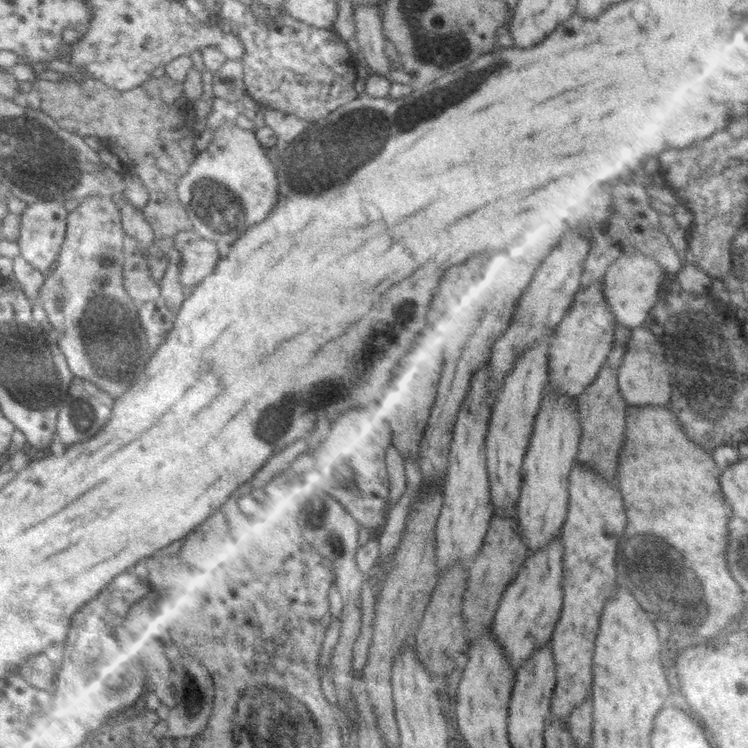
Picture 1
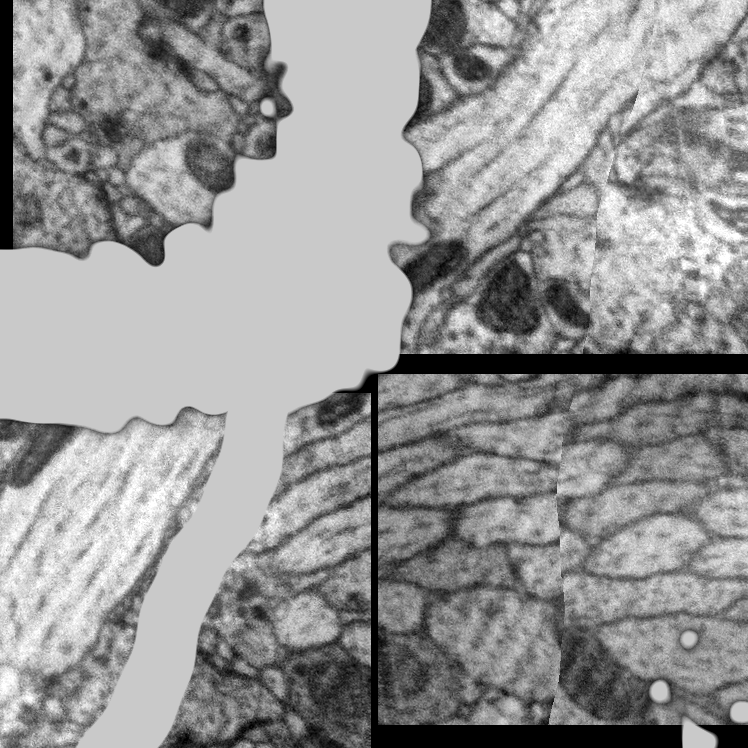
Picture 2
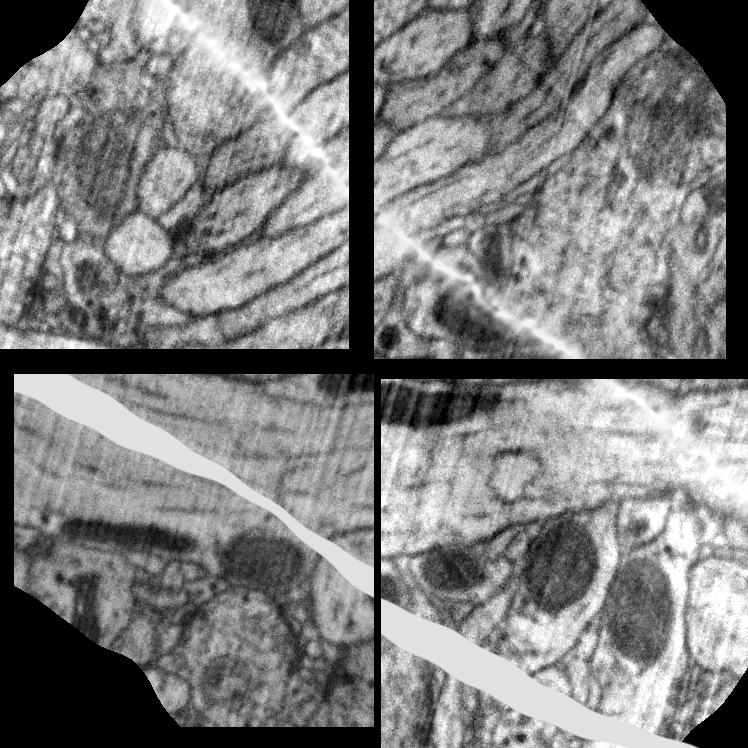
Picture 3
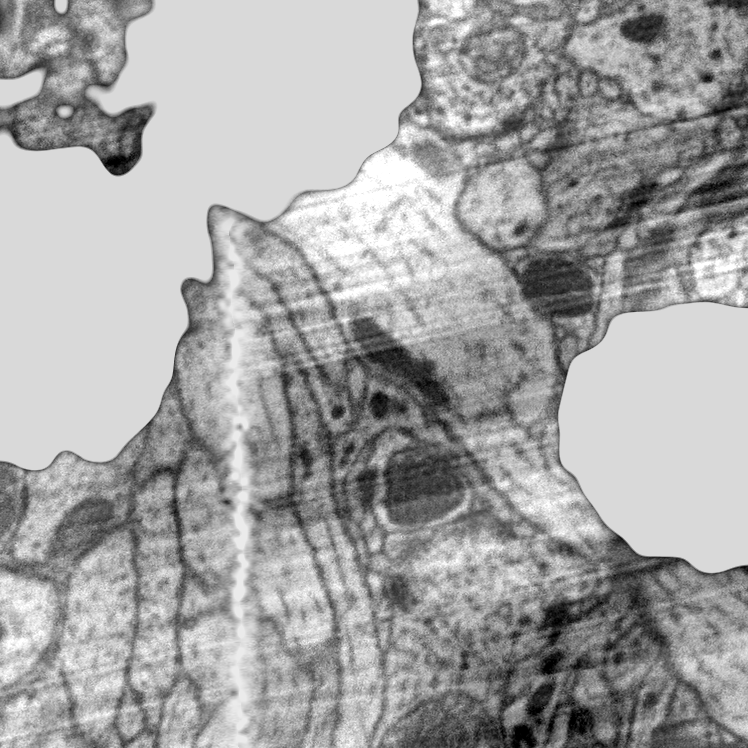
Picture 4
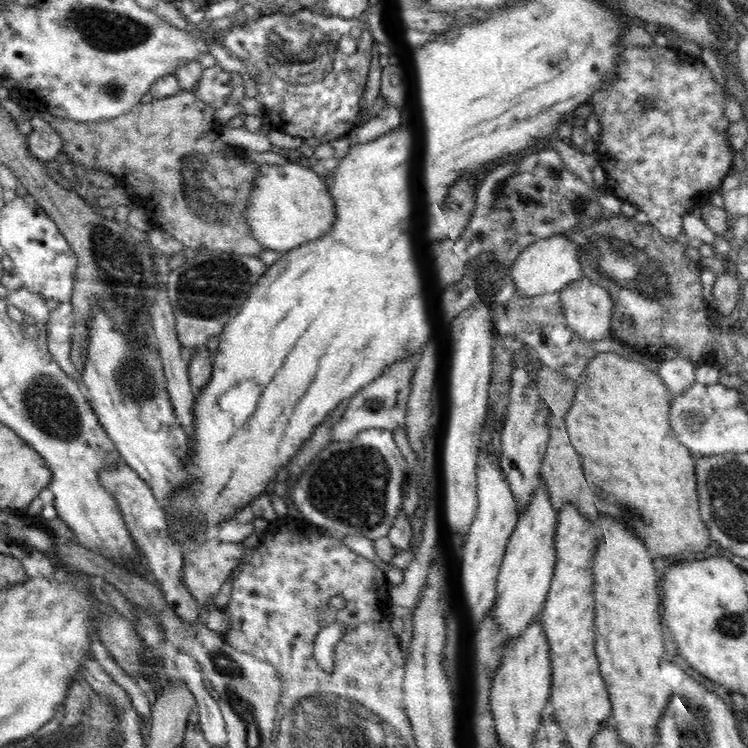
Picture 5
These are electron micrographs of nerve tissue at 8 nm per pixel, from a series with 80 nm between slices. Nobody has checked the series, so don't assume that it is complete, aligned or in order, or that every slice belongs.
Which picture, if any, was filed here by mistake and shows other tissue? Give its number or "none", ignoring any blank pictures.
none

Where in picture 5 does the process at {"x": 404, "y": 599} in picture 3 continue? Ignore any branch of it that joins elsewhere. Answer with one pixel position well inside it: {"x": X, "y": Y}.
{"x": 288, "y": 207}

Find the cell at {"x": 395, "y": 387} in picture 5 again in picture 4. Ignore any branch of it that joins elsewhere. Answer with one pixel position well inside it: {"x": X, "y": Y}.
{"x": 387, "y": 405}

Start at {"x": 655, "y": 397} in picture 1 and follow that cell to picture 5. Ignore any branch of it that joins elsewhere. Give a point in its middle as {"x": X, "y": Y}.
{"x": 588, "y": 307}

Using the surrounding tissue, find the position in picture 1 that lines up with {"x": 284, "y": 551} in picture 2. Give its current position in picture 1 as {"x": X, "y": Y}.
{"x": 554, "y": 262}

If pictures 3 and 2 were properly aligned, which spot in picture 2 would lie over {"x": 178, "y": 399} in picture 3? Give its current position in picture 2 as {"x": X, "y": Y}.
{"x": 153, "y": 484}

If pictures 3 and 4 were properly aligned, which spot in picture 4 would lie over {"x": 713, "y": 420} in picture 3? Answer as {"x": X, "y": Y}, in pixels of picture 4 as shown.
{"x": 641, "y": 591}

